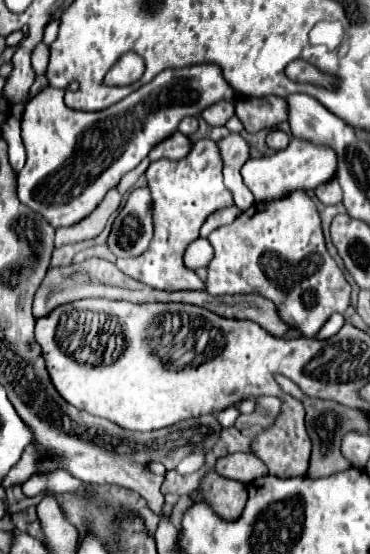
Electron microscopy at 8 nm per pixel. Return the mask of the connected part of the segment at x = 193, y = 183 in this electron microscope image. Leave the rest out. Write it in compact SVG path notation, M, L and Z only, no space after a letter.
M195 142L191 154L183 160L157 160L145 172L153 196L155 236L151 246L137 258L117 260L117 268L129 278L153 286L157 290L203 290L203 280L195 270L187 268L183 254L187 246L199 236L205 218L217 208L229 204L229 188L223 184L223 158L217 142Z

